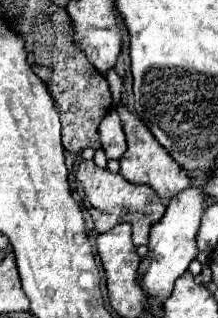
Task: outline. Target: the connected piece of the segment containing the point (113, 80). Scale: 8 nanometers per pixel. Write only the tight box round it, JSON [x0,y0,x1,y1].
[105,70,121,104]

